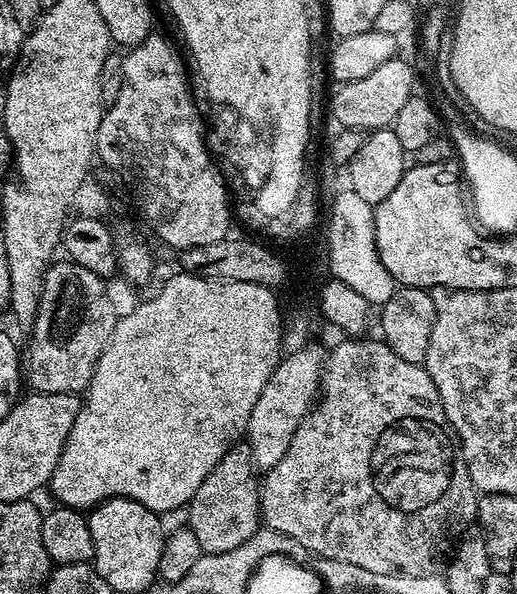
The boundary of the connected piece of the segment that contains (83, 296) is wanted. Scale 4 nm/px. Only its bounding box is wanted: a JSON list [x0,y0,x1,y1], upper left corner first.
[26,261,118,395]

